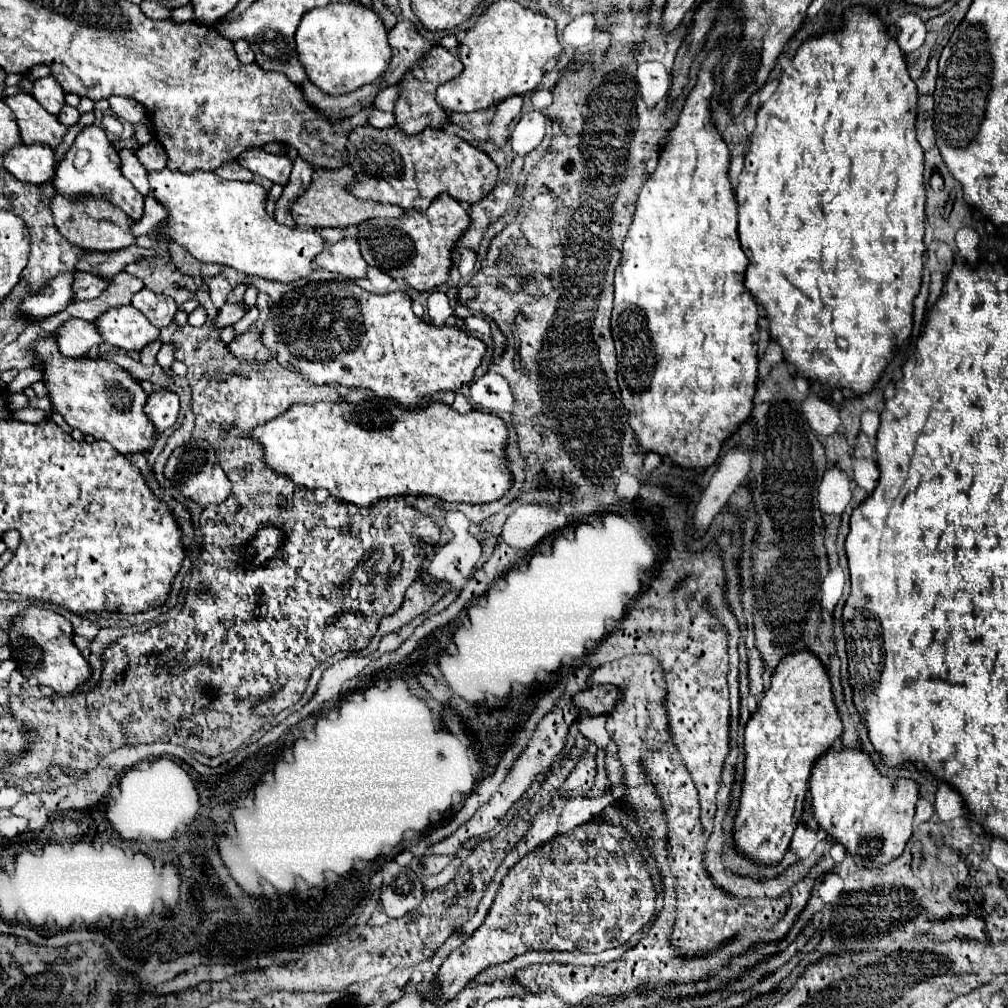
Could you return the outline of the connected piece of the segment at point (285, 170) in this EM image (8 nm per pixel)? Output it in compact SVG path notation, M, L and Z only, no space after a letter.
M249 148L239 157L239 164L253 175L261 175L273 183L285 185L291 173L291 161L285 155L271 155L262 148Z

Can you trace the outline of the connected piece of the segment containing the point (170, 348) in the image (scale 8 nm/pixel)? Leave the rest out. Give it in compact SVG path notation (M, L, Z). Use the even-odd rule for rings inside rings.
M165 343L159 353L157 353L157 363L161 365L163 371L169 371L171 365L175 363L175 343Z

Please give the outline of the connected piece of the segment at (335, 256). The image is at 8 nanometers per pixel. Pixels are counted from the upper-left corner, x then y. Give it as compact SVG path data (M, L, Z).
M343 239L333 243L315 259L315 263L331 273L339 273L345 279L367 279L367 263L359 253L359 243L355 239Z

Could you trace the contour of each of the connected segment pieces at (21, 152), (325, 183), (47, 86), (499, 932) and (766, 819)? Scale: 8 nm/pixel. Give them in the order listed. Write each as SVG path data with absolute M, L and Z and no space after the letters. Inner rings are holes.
M41 143L19 145L5 155L5 169L23 183L43 185L55 177L55 153Z
M343 167L343 169L335 169L335 171L315 171L309 189L291 205L291 215L293 215L295 223L299 227L307 225L313 229L325 229L325 227L345 229L345 227L355 227L373 217L385 217L385 219L403 217L405 211L401 207L377 205L373 201L357 199L353 193L347 191L347 187L353 183L357 183L357 175L351 167Z
M43 77L33 81L33 97L39 101L39 105L49 113L59 113L65 105L63 89L53 77Z
M589 821L569 829L563 835L553 837L543 843L503 877L495 901L473 935L455 949L435 975L435 985L441 987L447 999L455 997L475 975L491 965L509 961L511 957L523 955L527 951L557 949L557 951L579 951L579 953L601 953L623 945L631 935L635 935L643 925L647 925L655 915L657 893L653 879L649 875L647 861L639 851L637 841L619 825L607 821Z
M809 649L787 655L787 659L775 667L769 689L763 693L757 711L751 715L745 727L745 783L741 793L741 807L735 817L735 845L741 851L765 865L777 865L783 859L797 827L797 803L803 803L805 799L811 765L833 745L837 737L841 737L841 733L843 723L833 701L827 669L823 667L821 659Z

